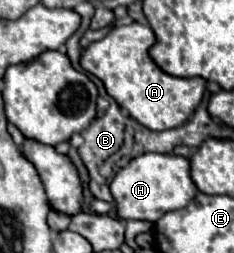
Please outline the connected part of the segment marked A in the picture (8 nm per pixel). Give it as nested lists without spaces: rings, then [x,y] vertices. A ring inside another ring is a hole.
[[[138,22],[128,26],[114,26],[106,38],[92,42],[82,54],[82,68],[90,74],[98,76],[106,92],[128,110],[128,114],[146,126],[148,130],[170,130],[182,126],[198,108],[204,92],[204,78],[178,78],[170,76],[156,66],[150,58],[148,50],[154,46],[156,36],[150,26],[142,26]]]

